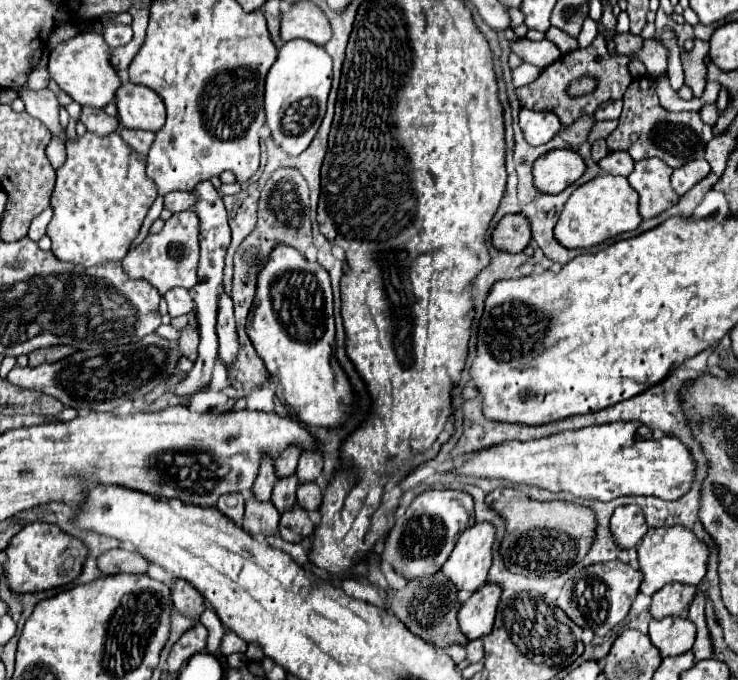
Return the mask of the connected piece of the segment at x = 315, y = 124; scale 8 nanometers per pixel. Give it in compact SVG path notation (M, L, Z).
M287 41L277 55L277 61L267 73L265 83L265 111L267 125L271 127L273 141L287 153L303 153L315 137L327 107L331 89L331 57L327 51L311 41Z

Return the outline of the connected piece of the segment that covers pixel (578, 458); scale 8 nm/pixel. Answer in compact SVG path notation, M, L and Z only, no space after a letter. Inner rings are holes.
M611 423L611 425L591 425L577 431L563 431L545 439L535 441L509 441L489 449L459 465L455 471L475 477L507 479L515 485L533 485L549 491L569 491L575 497L589 497L599 501L611 501L621 495L653 495L665 501L675 501L685 495L695 479L695 459L675 435L663 435L659 441L637 441L637 429L641 423Z

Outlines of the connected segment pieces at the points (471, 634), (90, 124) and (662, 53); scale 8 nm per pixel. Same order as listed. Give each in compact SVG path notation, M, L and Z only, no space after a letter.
M487 583L461 605L457 619L463 635L469 641L479 639L493 629L499 597L501 597L501 587L495 583Z
M83 107L79 121L87 127L87 131L97 133L97 135L109 135L117 131L117 117L109 117L103 109L95 107Z
M657 39L645 41L643 49L637 53L637 57L645 63L647 73L653 79L667 71L667 47L663 47L663 43L659 43Z

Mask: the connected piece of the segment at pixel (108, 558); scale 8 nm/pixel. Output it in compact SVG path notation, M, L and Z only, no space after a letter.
M111 549L99 557L99 569L105 575L117 575L117 573L145 575L147 567L149 567L147 559L127 549Z

